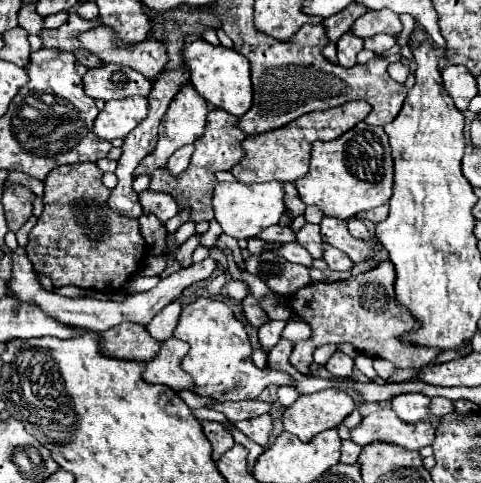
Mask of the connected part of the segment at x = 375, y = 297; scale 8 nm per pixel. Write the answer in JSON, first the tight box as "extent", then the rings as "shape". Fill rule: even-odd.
{"extent":[289,260,441,374],"shape":[[[389,260],[381,262],[377,268],[365,274],[351,276],[341,282],[309,284],[307,288],[301,288],[301,292],[289,298],[289,306],[313,328],[313,336],[305,342],[299,342],[295,346],[295,352],[291,354],[291,364],[303,374],[309,372],[315,348],[331,342],[349,342],[369,358],[385,358],[397,368],[427,366],[441,354],[439,348],[425,348],[401,342],[401,336],[415,332],[419,324],[411,316],[411,312],[403,308],[395,298],[395,268]]]}

